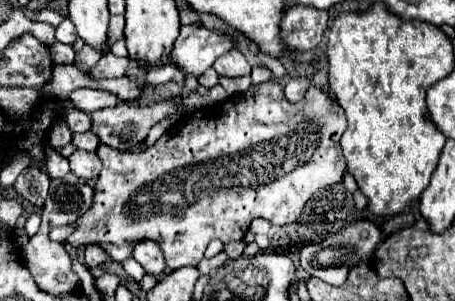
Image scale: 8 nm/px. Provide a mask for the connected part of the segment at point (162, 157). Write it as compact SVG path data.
M271 79L249 87L241 95L231 95L221 105L209 105L185 115L147 151L117 151L99 145L97 155L103 161L103 169L95 185L93 207L81 215L77 231L65 243L73 247L97 243L115 261L125 261L131 257L135 243L153 239L161 245L171 269L197 265L213 237L223 243L243 239L245 235L239 235L239 229L247 231L255 217L263 217L273 225L293 223L315 191L339 183L345 175L345 159L339 145L345 127L345 113L329 91L309 87L301 101L289 103L283 87Z

